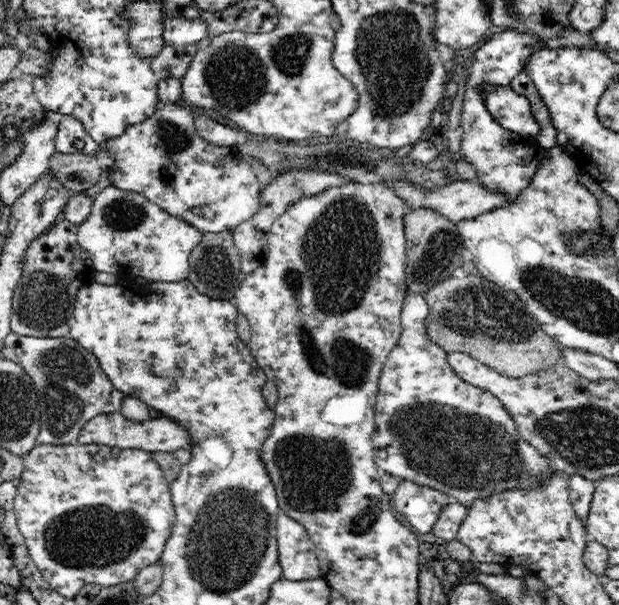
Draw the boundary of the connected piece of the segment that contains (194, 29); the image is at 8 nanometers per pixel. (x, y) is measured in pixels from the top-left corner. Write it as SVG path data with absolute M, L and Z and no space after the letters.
M184 17L165 18L165 46L170 46L174 52L194 45L199 40L206 38L206 21L188 19Z

